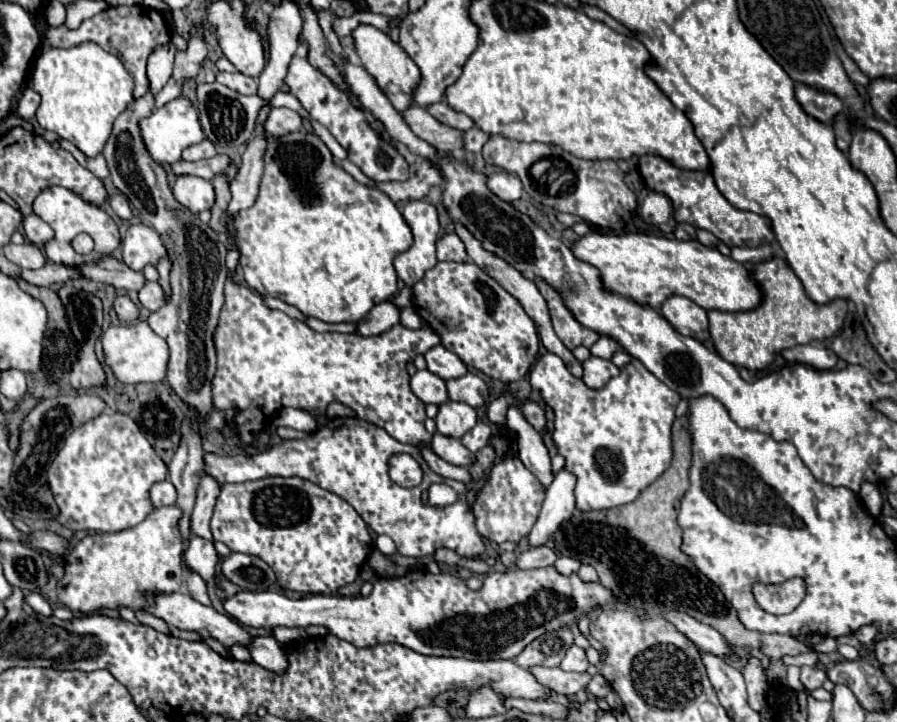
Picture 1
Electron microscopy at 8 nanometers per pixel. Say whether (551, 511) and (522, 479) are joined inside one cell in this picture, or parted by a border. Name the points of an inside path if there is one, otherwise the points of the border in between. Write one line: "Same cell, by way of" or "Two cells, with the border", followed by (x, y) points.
Two cells, with the border (525, 540), (528, 533), (532, 530), (534, 523), (536, 523), (542, 508), (542, 503), (545, 499), (545, 488)

